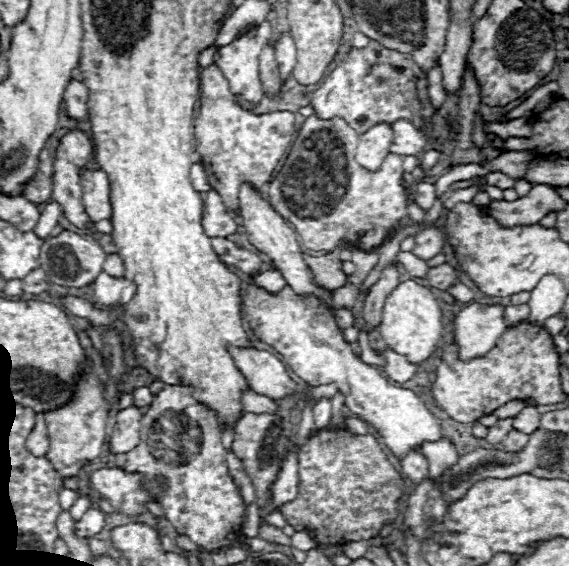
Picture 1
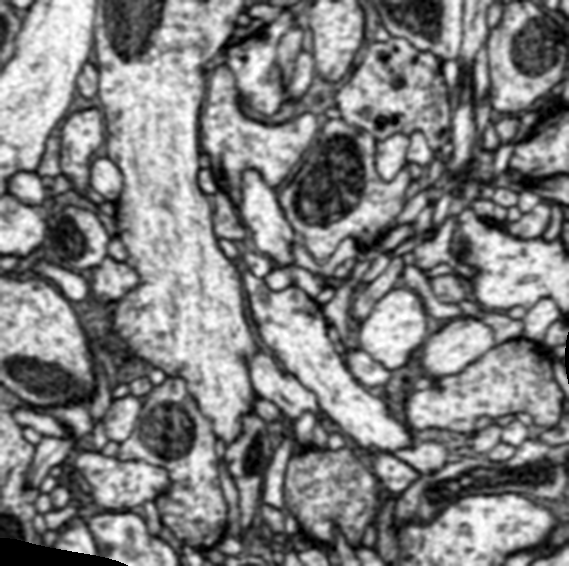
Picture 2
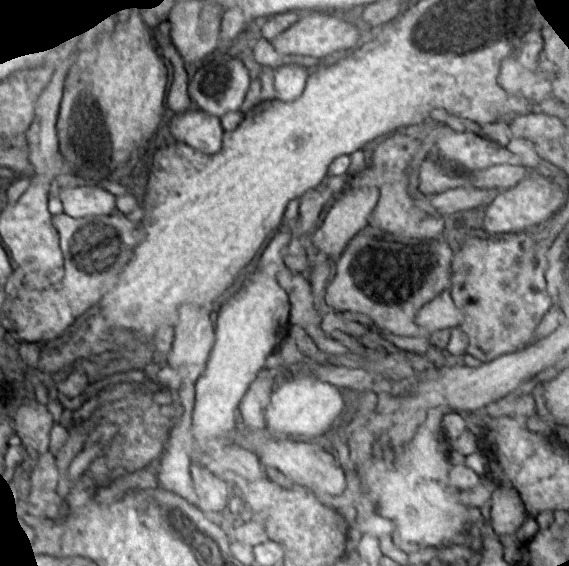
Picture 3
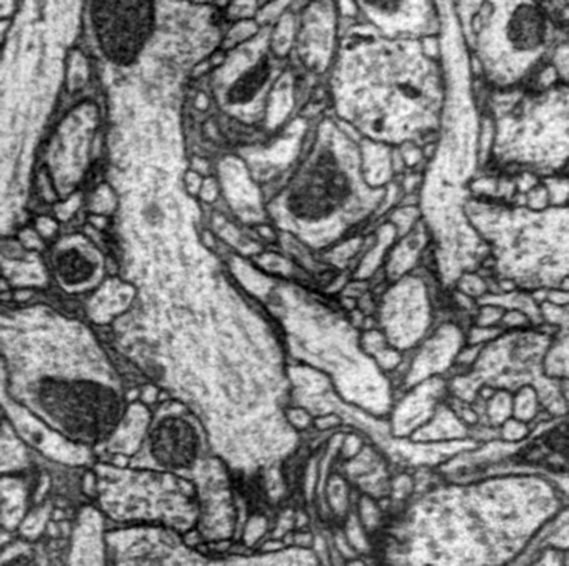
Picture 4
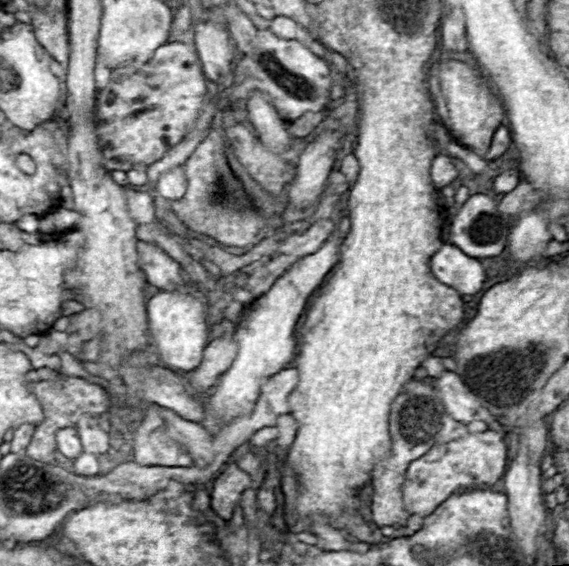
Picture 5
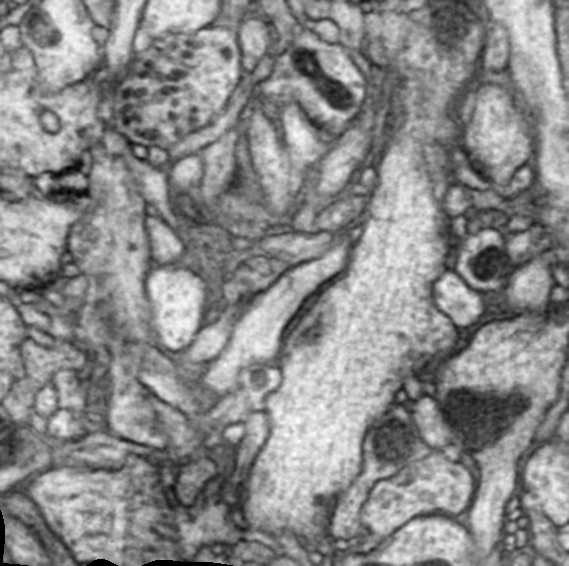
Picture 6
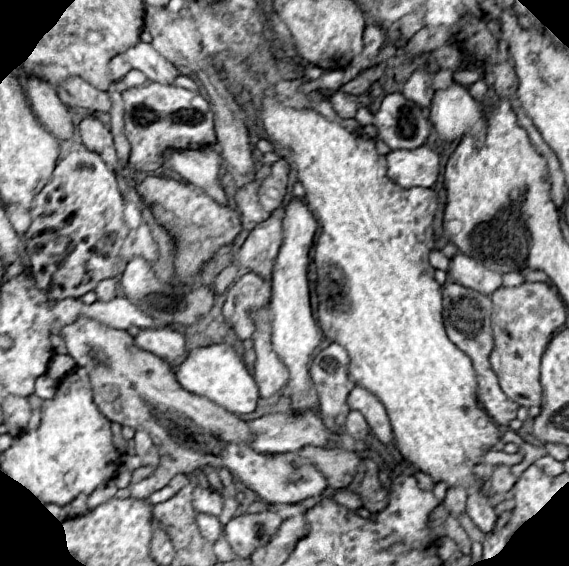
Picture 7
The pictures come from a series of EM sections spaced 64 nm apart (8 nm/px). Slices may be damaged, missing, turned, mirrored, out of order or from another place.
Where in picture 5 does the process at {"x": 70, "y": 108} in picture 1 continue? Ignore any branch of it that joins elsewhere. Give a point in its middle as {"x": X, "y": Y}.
{"x": 454, "y": 36}

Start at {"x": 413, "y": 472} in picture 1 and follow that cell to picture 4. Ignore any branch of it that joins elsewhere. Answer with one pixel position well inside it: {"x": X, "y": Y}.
{"x": 401, "y": 452}

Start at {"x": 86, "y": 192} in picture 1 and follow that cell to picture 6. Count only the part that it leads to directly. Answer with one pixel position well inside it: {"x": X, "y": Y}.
{"x": 456, "y": 203}

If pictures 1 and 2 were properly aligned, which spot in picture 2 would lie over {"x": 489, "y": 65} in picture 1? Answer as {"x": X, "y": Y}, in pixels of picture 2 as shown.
{"x": 501, "y": 72}

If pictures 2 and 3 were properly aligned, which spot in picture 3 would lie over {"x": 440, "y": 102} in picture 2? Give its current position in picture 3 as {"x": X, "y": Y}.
{"x": 511, "y": 335}

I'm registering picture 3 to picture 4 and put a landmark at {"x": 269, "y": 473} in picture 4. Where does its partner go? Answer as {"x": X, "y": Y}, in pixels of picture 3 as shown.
{"x": 102, "y": 351}

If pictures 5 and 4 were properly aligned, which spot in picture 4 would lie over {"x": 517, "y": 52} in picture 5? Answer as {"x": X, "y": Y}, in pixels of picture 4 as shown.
{"x": 15, "y": 94}

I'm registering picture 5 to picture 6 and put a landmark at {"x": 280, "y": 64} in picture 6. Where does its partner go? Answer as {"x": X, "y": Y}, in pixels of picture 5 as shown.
{"x": 242, "y": 68}

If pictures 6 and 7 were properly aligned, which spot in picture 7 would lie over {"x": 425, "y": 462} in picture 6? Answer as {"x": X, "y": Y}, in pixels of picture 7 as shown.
{"x": 504, "y": 308}

